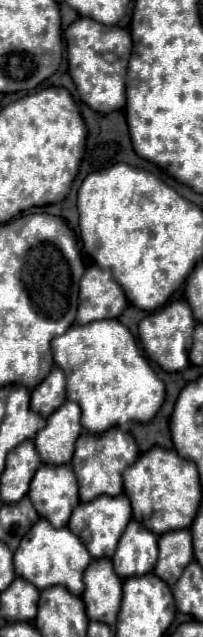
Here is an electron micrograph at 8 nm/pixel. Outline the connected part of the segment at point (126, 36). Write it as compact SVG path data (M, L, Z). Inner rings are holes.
M77 18L65 30L69 74L81 100L95 112L107 114L125 106L125 74L131 54L131 34L119 26L101 26L91 18Z

